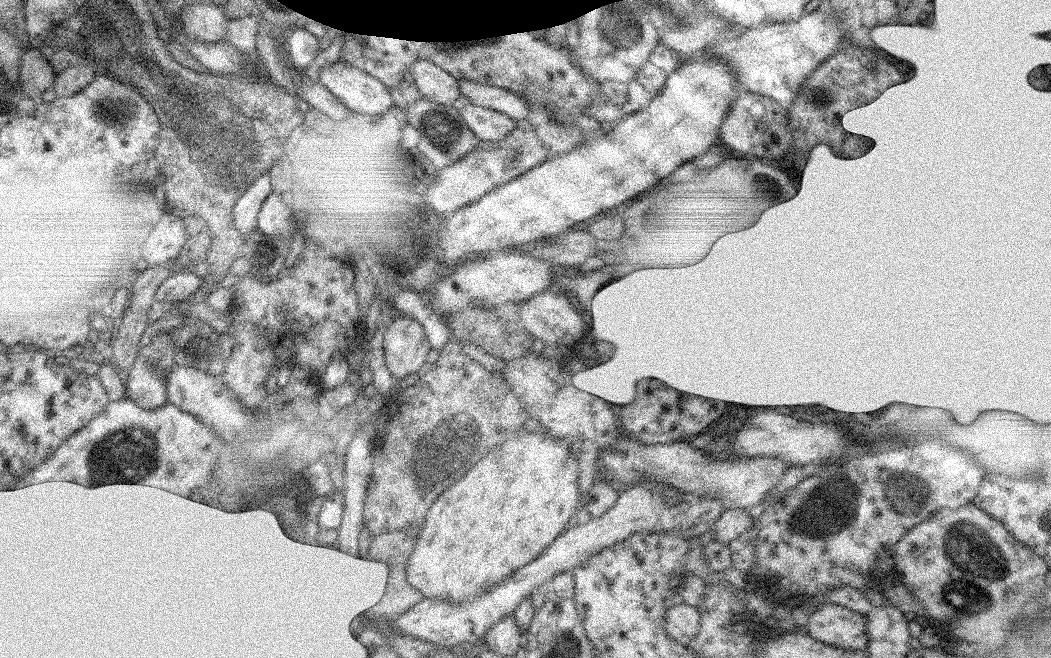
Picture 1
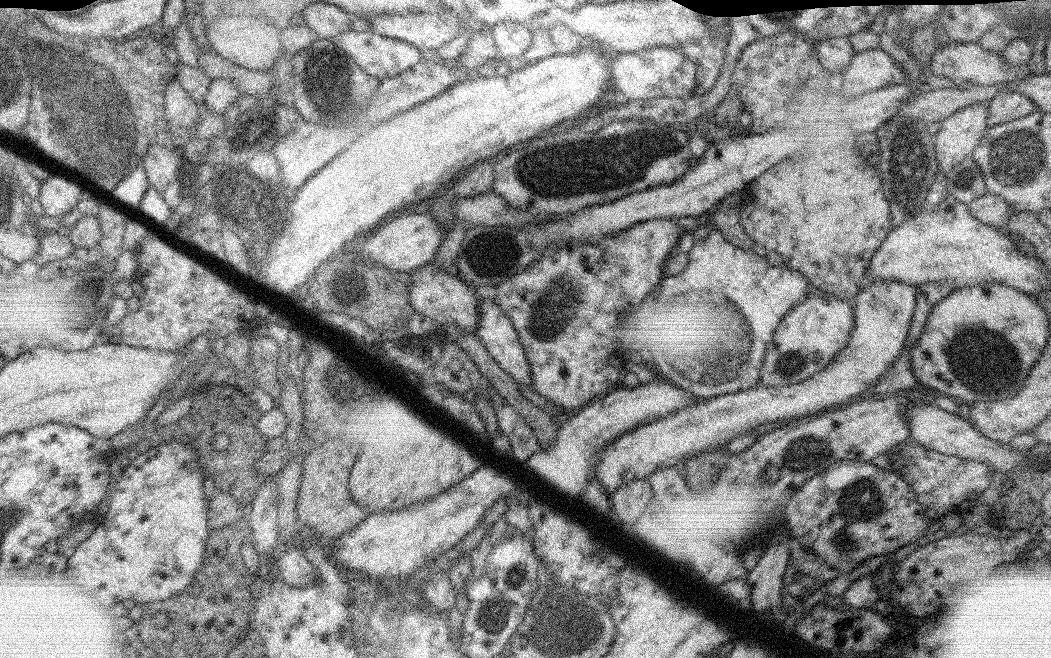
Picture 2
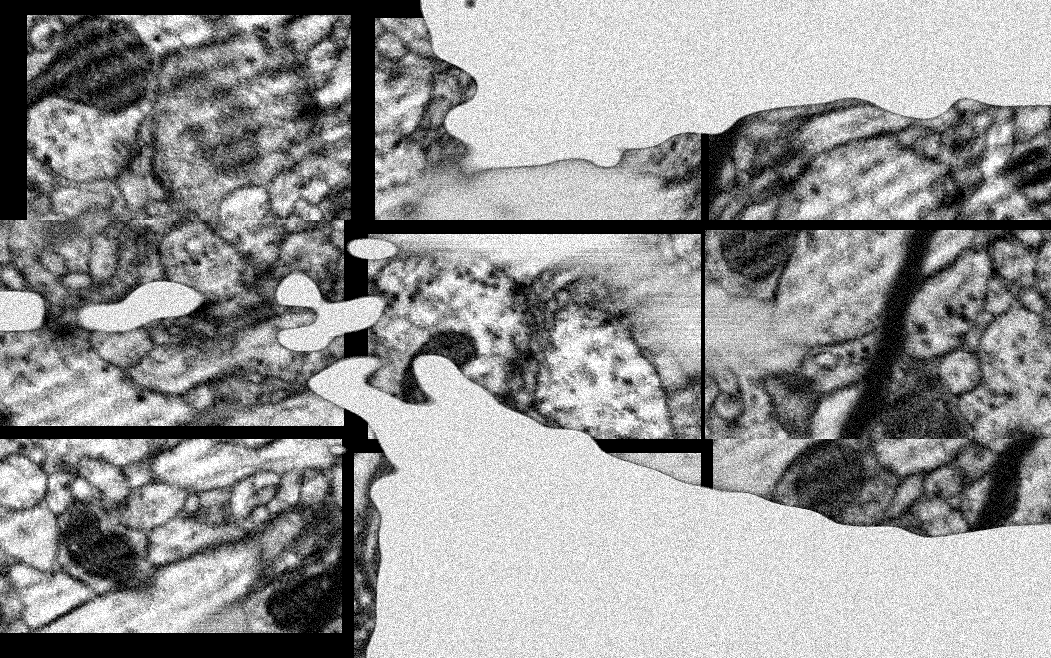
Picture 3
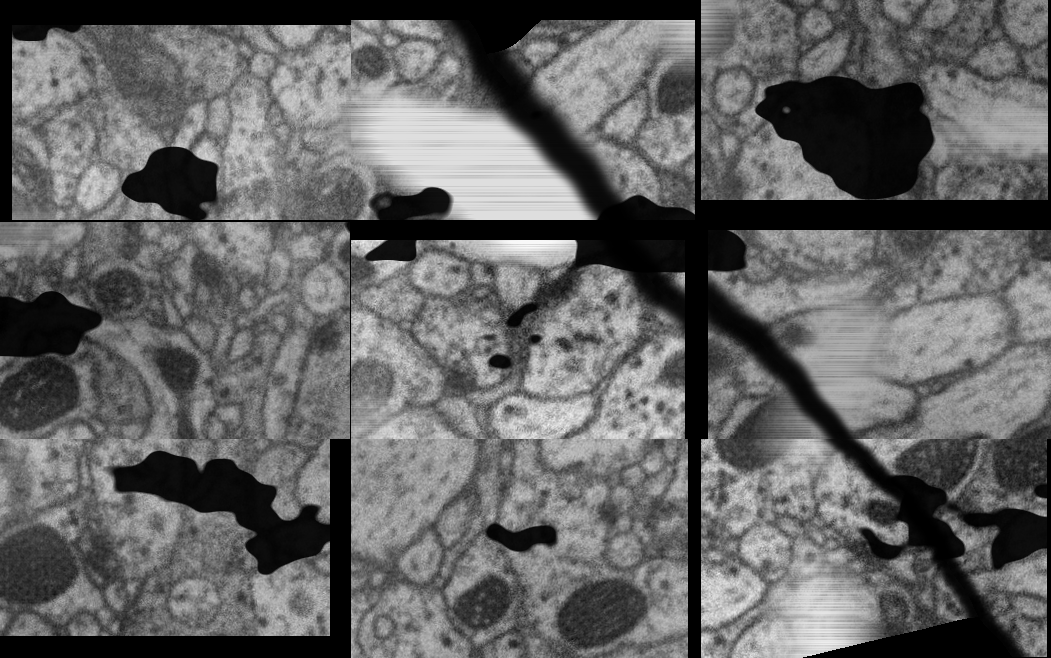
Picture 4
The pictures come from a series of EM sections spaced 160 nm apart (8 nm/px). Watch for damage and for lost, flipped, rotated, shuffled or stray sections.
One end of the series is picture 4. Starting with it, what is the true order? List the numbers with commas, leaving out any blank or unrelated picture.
4, 1, 2, 3

